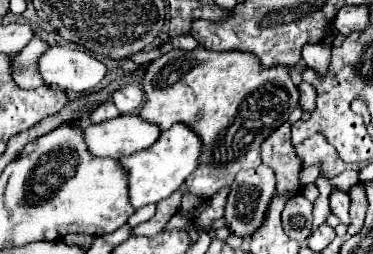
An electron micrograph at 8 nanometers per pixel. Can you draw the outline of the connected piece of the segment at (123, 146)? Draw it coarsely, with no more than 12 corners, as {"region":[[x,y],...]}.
{"region":[[138,114],[88,124],[88,150],[124,158],[152,146],[160,128]]}

